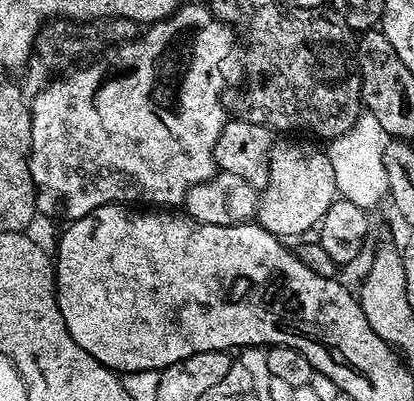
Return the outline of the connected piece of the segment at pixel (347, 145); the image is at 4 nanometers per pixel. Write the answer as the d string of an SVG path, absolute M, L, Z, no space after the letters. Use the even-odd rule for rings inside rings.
M362 110L361 115L347 129L347 133L340 135L338 139L328 144L327 152L330 157L331 166L335 171L335 185L340 198L351 201L366 209L374 209L389 194L387 169L383 165L383 151L391 137L379 125L379 121L371 112Z

